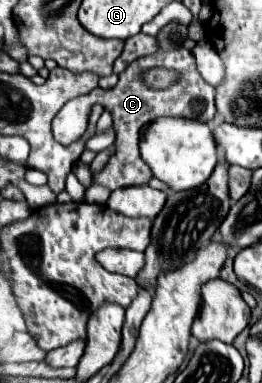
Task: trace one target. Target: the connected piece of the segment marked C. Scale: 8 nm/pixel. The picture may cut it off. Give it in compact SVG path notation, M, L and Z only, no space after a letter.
M128 66L120 74L120 80L114 88L110 88L110 90L94 88L90 94L66 102L66 106L52 120L54 138L58 142L64 142L64 144L70 144L76 138L80 138L80 108L90 108L92 104L102 104L112 114L112 120L114 120L116 152L110 156L110 160L102 168L102 172L94 176L94 180L98 184L108 186L110 190L126 188L126 186L140 186L152 178L150 168L138 152L142 126L146 126L148 122L152 122L160 116L174 116L174 118L178 116L178 118L188 118L188 120L198 120L198 122L210 122L216 114L216 110L214 110L214 88L210 84L206 84L196 70L188 70L180 78L180 82L176 82L174 86L170 86L166 90L152 90L152 88L140 84L140 80L132 78L132 66Z

